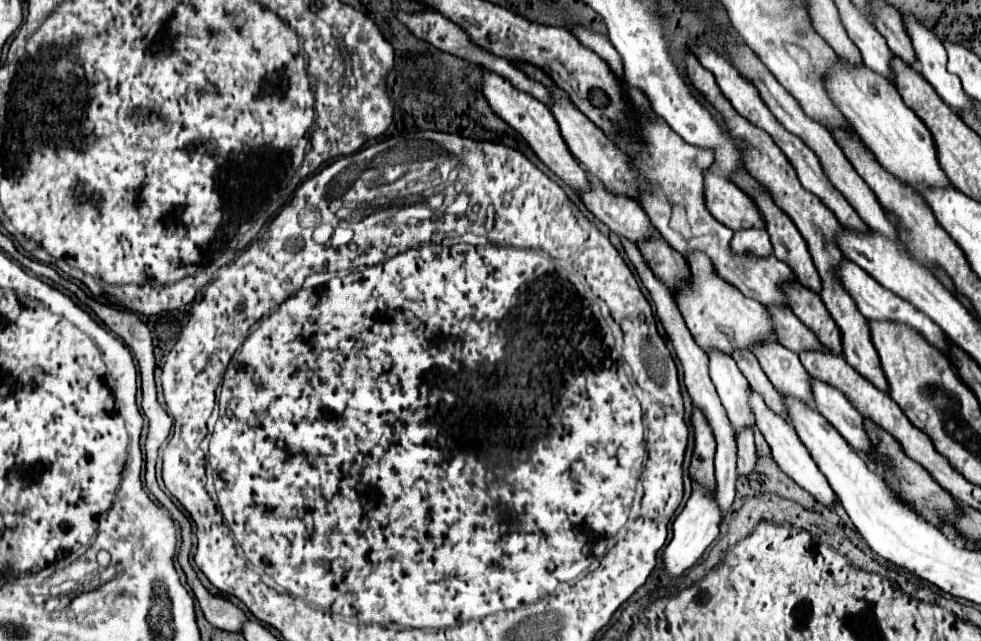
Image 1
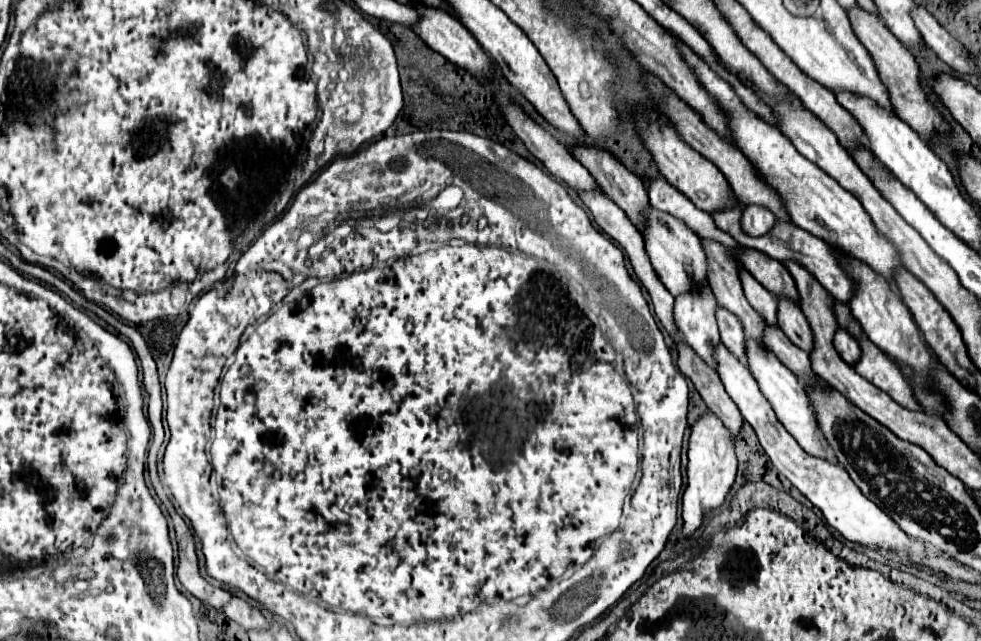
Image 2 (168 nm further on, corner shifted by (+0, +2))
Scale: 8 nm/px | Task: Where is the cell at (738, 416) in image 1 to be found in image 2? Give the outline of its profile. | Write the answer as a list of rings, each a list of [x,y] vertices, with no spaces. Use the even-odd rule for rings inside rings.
[[[709,292],[685,294],[675,298],[675,322],[685,342],[713,370],[717,370],[715,350],[721,344],[719,328],[715,322],[715,310],[715,298],[711,298]]]

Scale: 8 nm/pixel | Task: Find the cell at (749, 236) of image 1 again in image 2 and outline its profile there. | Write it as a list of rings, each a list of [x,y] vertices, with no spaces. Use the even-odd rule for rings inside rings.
[[[747,206],[741,216],[741,228],[749,236],[763,236],[775,226],[775,216],[763,206]]]

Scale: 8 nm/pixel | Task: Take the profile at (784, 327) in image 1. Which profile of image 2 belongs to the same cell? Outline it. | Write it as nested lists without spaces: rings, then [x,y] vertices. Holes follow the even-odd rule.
[[[741,274],[741,284],[743,284],[743,292],[747,294],[747,302],[751,302],[751,306],[755,306],[755,310],[759,314],[763,314],[763,320],[769,326],[779,326],[777,320],[777,302],[773,298],[773,294],[769,290],[765,290],[759,282],[755,282],[755,278],[751,274]]]

